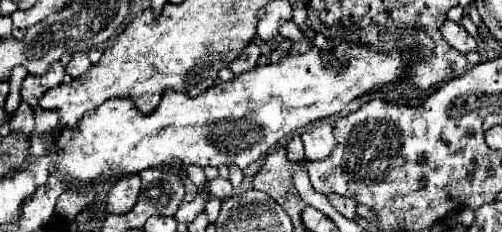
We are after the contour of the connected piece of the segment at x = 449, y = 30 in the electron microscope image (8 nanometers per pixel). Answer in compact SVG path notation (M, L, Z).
M445 19L443 23L441 23L441 35L443 35L443 39L447 41L447 43L451 43L457 51L461 51L463 55L467 55L469 51L477 51L479 47L477 47L477 41L475 41L475 37L471 37L459 23L455 23L455 21L449 21L449 19Z

